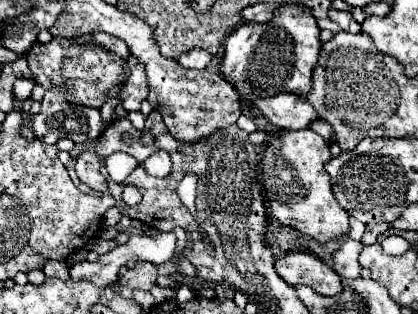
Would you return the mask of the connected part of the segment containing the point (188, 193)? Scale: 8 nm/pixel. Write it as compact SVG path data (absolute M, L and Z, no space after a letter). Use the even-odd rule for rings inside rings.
M186 174L180 184L178 184L178 196L180 200L188 206L188 210L196 216L196 206L194 206L194 200L196 200L196 184L198 184L198 176L196 174Z

